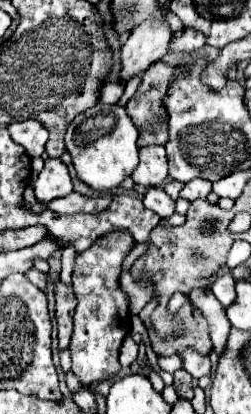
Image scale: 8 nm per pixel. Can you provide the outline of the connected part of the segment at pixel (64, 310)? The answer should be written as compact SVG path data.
M62 281L54 283L56 295L56 321L58 321L58 349L66 349L70 345L72 335L72 315L74 315L74 291Z

